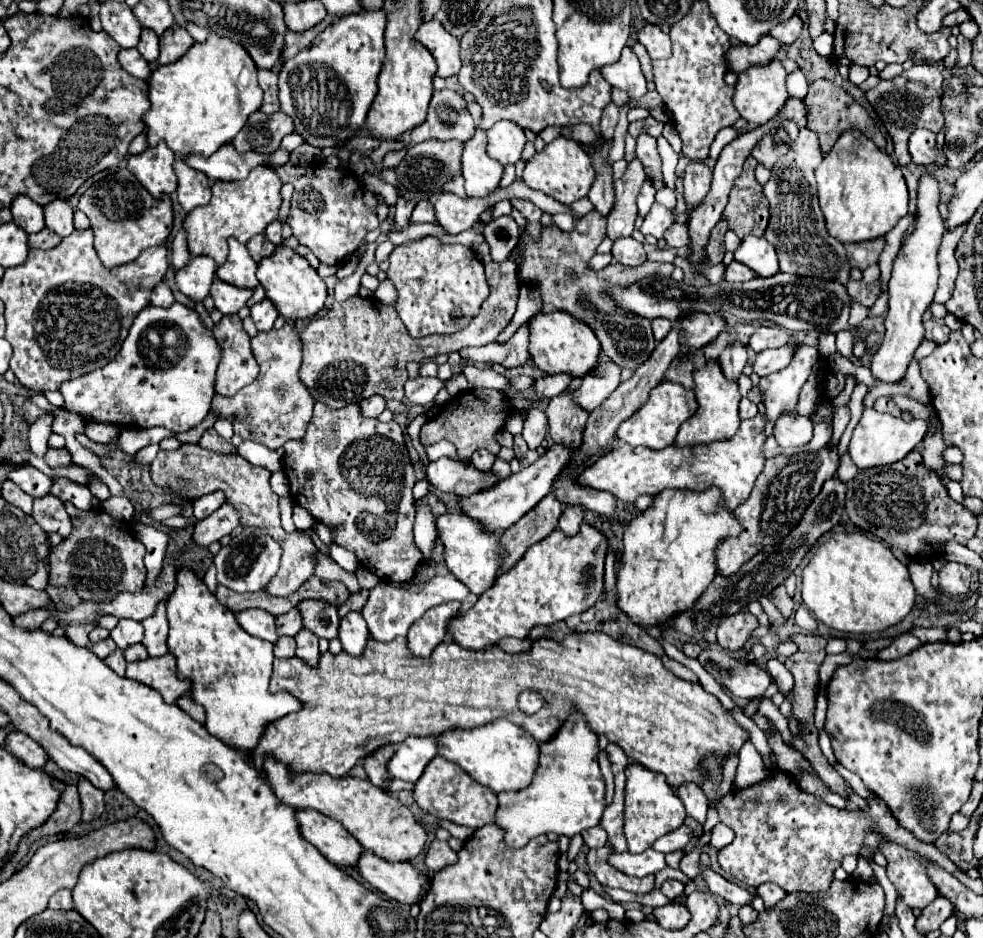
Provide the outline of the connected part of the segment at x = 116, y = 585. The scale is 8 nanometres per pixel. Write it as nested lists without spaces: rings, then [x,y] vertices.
[[[66,502],[66,512],[72,518],[72,534],[50,552],[50,584],[74,586],[82,600],[112,600],[118,592],[138,592],[146,580],[144,554],[146,548],[136,540],[128,522],[116,520],[102,508],[78,510]]]

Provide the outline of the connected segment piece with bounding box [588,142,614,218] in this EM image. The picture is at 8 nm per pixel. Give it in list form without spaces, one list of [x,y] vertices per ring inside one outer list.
[[[610,142],[598,150],[598,152],[592,152],[592,160],[594,160],[594,168],[598,172],[596,176],[596,182],[594,186],[590,188],[588,192],[588,198],[590,202],[594,204],[594,208],[606,218],[610,214],[610,210],[614,208],[614,188],[612,188],[612,166],[610,164],[604,164],[604,158],[608,156],[608,150],[610,150]]]

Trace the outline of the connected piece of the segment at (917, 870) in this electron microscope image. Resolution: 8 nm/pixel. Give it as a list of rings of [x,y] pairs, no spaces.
[[[880,838],[882,854],[888,860],[888,878],[910,908],[926,908],[938,896],[934,884],[926,876],[926,858]]]

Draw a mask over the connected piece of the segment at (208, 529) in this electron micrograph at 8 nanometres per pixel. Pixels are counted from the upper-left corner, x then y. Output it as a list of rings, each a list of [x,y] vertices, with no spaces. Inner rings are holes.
[[[224,502],[214,514],[196,522],[194,534],[192,534],[192,544],[200,546],[200,548],[208,548],[212,542],[230,534],[236,526],[240,526],[238,512],[230,504]]]

